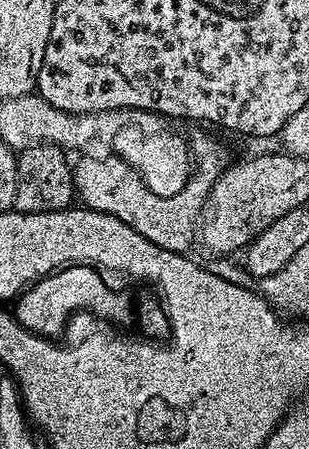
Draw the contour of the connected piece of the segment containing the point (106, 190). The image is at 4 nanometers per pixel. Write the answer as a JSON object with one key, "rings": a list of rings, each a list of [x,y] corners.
{"rings":[[[199,131],[195,136],[190,136],[189,150],[193,156],[193,170],[186,180],[188,183],[184,182],[174,195],[161,197],[153,193],[153,189],[147,187],[143,176],[130,163],[114,157],[115,159],[83,159],[79,164],[74,164],[76,196],[81,200],[82,206],[109,213],[117,217],[117,221],[125,221],[129,229],[141,233],[141,237],[153,241],[153,245],[161,245],[161,249],[190,252],[191,242],[194,244],[197,239],[197,224],[205,201],[211,187],[229,165],[229,158],[227,159],[226,149],[207,131]]]}

